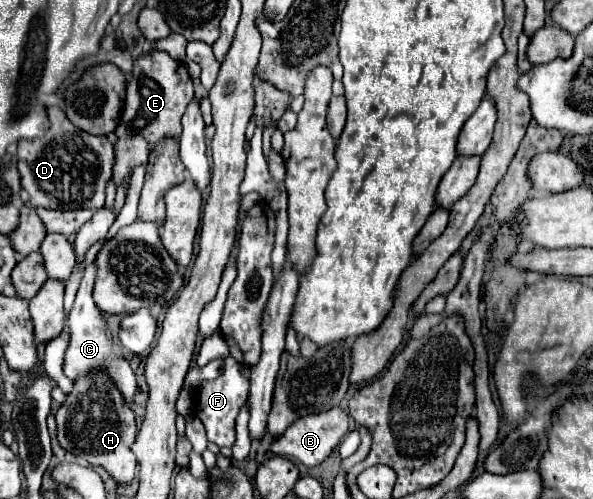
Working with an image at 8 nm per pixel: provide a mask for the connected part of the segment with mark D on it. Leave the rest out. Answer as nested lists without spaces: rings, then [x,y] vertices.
[[[51,105],[47,107],[49,117],[49,131],[43,137],[31,139],[31,141],[19,141],[17,143],[17,167],[21,173],[21,187],[29,193],[29,205],[33,209],[45,207],[45,209],[99,209],[105,203],[105,185],[111,179],[113,169],[113,145],[107,141],[105,135],[91,135],[85,133],[73,123],[69,123],[67,115]]]

